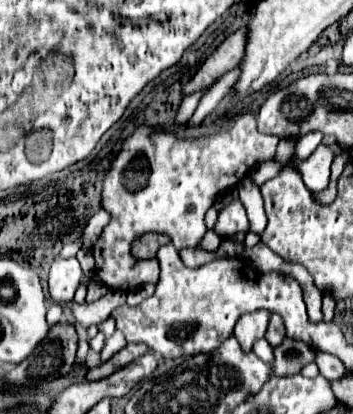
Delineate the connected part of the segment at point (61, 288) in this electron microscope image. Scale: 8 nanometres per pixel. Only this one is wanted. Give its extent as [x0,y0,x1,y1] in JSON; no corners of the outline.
[48,258,82,302]

